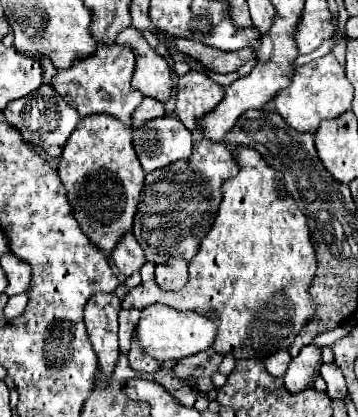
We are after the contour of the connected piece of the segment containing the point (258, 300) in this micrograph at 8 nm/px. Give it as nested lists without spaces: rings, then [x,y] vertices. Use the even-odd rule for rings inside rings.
[[[233,151],[241,171],[223,185],[223,203],[211,231],[201,241],[197,255],[189,261],[189,283],[179,291],[163,291],[152,280],[132,288],[122,299],[123,309],[142,310],[162,303],[177,311],[195,311],[205,317],[219,317],[213,351],[219,355],[231,353],[235,359],[267,359],[279,349],[287,349],[301,327],[313,319],[315,303],[309,297],[309,287],[315,277],[315,249],[309,239],[307,223],[293,199],[279,199],[279,175],[255,155],[255,151]]]

